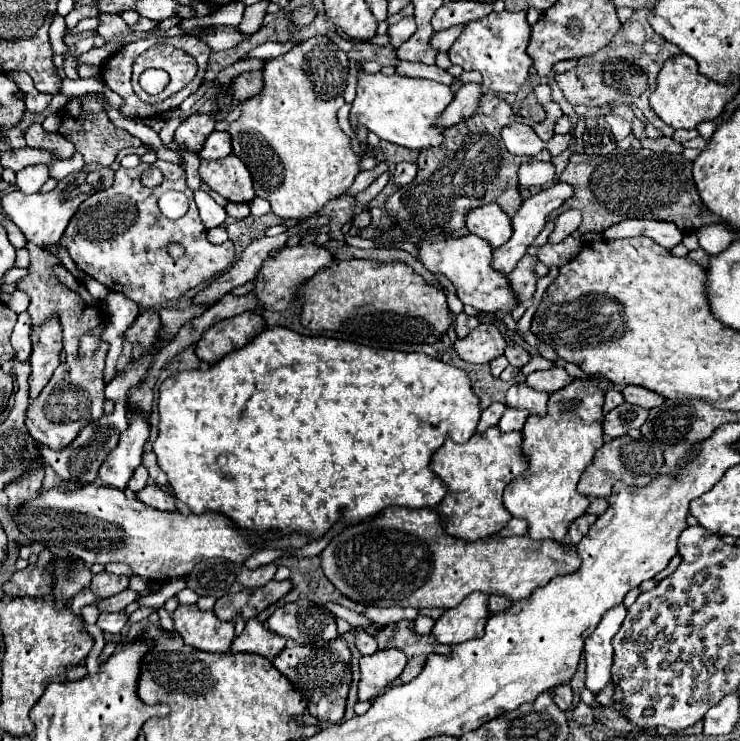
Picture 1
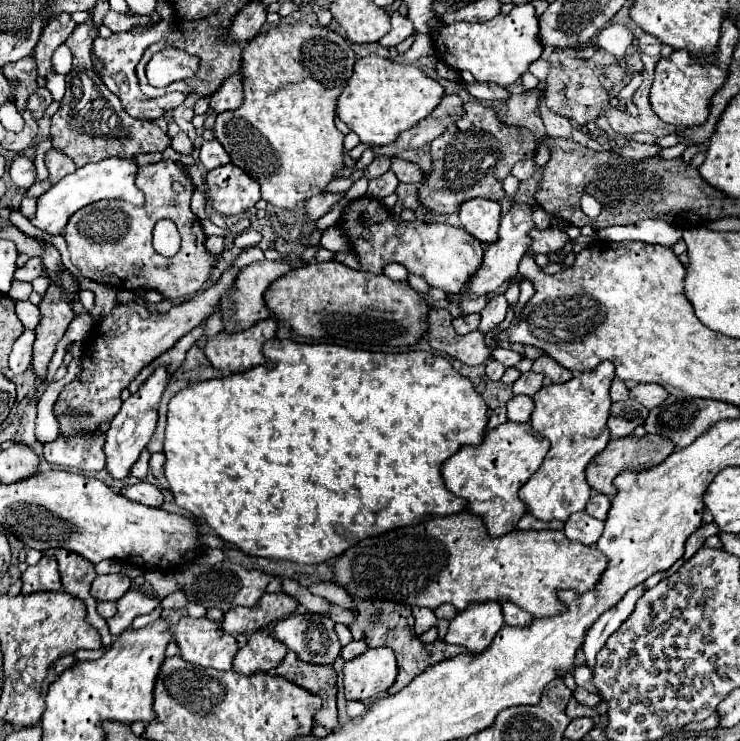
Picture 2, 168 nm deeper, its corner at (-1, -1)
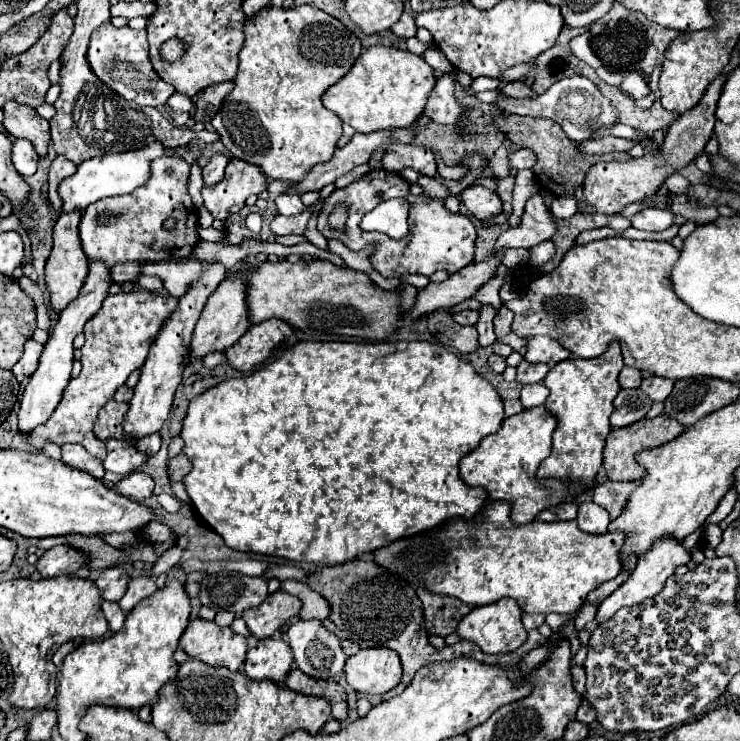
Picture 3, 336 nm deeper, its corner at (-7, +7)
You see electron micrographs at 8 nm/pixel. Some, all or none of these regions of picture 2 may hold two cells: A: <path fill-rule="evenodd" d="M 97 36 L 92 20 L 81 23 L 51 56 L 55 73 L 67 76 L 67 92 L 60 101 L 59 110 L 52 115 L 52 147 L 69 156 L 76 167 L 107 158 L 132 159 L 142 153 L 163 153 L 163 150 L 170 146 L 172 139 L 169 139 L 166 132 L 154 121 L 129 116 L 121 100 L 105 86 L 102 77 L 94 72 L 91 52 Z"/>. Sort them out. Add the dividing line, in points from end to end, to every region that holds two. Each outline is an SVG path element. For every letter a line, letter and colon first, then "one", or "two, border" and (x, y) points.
A: two, border (64, 44), (72, 53), (72, 66), (67, 75)

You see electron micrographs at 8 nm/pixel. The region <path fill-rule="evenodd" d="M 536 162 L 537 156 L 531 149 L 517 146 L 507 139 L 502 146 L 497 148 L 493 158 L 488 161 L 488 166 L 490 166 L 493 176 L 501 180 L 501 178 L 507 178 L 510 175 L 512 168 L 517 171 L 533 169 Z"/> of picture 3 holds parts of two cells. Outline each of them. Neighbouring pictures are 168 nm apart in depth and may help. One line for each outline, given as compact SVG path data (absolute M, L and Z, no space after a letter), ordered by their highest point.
M509 139L506 142L497 148L493 158L488 161L488 166L490 166L490 172L495 176L497 179L501 180L501 178L507 178L510 174L510 170L512 169L509 166L509 154L511 152L516 152L522 148L521 146L517 146L514 142L511 142Z
M519 148L516 152L511 152L508 156L509 166L517 171L533 169L537 162L537 156L531 149Z

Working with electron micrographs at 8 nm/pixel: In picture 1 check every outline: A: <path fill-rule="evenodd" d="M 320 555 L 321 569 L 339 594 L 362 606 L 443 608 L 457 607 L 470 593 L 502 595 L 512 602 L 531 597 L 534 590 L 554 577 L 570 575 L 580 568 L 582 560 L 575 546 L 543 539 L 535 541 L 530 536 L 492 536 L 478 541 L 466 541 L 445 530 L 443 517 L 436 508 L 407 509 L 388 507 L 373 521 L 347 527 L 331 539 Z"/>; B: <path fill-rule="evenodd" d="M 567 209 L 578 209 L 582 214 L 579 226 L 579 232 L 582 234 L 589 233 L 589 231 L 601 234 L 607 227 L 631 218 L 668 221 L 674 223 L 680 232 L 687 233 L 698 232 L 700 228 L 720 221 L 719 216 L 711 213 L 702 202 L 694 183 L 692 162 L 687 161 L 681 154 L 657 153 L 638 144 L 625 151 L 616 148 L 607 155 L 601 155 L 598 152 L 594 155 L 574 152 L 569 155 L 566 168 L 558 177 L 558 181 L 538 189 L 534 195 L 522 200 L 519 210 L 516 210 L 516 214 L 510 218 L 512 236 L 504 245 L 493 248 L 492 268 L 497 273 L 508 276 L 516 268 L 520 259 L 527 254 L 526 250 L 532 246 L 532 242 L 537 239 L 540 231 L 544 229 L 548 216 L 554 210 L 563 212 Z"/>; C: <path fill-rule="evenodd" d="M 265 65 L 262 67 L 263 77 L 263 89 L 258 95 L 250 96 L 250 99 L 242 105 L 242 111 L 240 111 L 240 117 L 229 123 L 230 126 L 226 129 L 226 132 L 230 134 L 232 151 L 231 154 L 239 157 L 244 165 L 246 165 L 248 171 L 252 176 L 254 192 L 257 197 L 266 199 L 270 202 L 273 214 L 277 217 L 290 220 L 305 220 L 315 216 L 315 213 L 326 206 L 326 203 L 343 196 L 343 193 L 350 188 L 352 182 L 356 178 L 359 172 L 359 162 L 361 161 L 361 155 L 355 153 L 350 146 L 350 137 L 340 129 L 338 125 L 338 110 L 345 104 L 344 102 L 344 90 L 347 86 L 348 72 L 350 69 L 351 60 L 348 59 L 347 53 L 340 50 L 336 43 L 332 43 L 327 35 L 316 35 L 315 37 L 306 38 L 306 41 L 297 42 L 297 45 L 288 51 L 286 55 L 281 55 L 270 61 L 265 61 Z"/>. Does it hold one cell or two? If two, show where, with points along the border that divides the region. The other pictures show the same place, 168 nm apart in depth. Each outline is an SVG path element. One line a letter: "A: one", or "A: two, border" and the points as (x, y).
A: one
B: two, border (557, 181), (566, 182), (572, 190), (571, 195), (560, 206), (560, 210)
C: one

